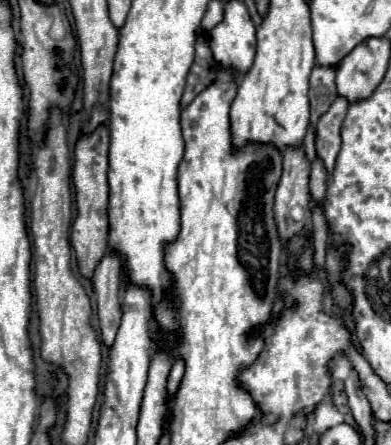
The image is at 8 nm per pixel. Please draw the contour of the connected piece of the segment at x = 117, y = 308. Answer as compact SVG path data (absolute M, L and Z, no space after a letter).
M107 252L99 262L93 286L97 292L97 316L101 340L107 348L113 346L113 336L121 324L121 260L119 254Z

